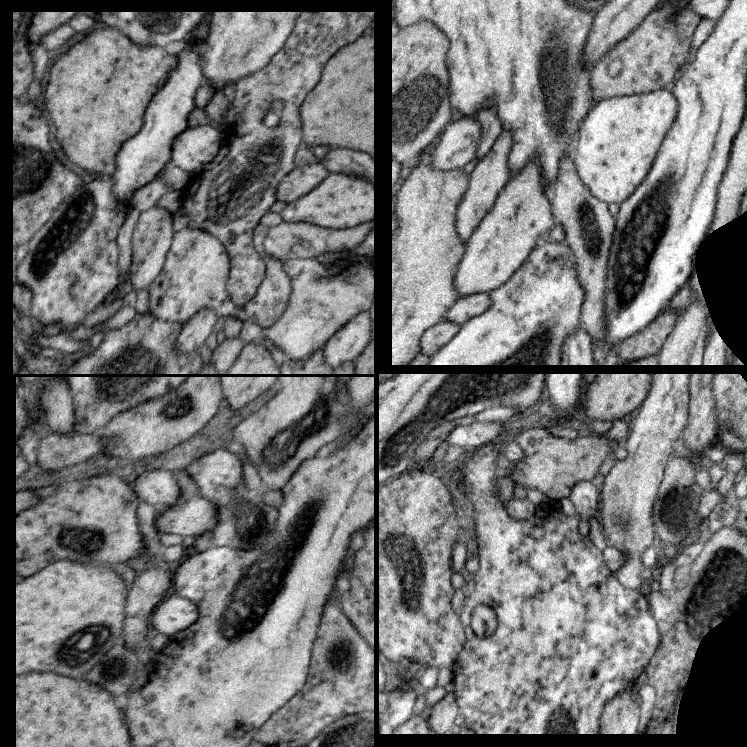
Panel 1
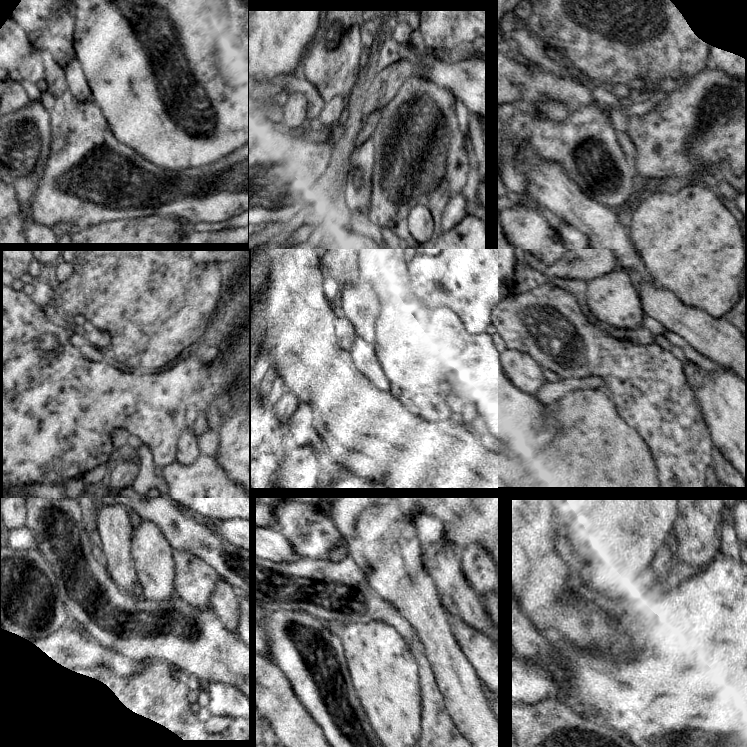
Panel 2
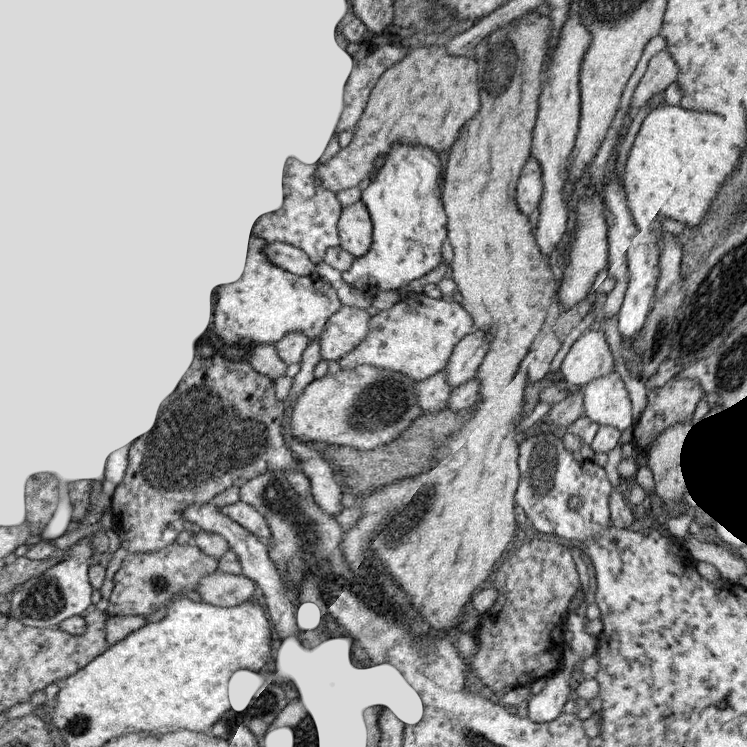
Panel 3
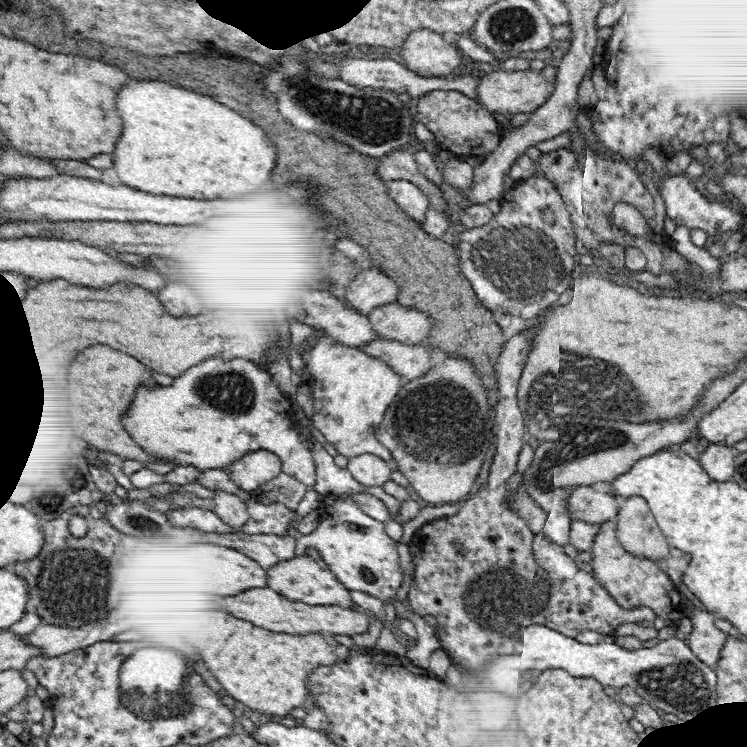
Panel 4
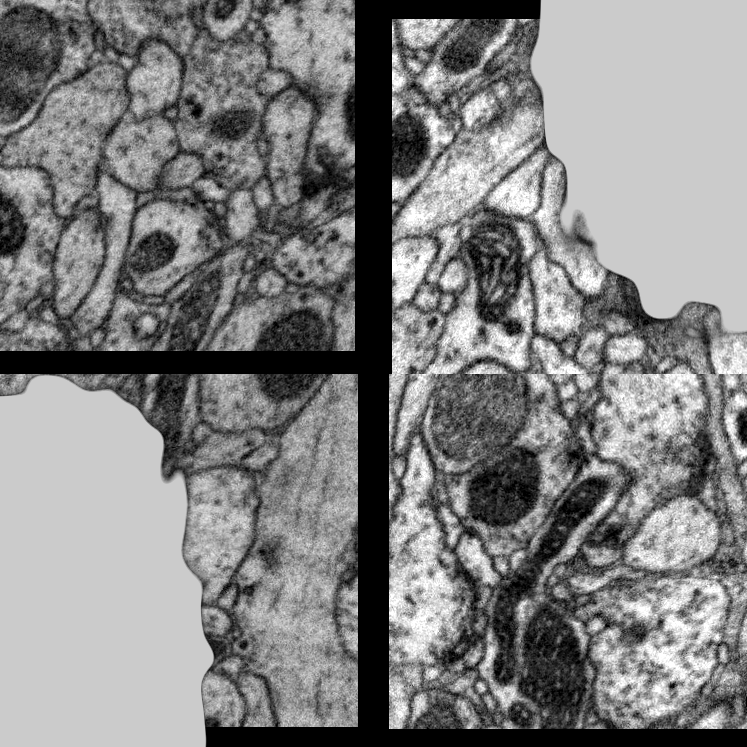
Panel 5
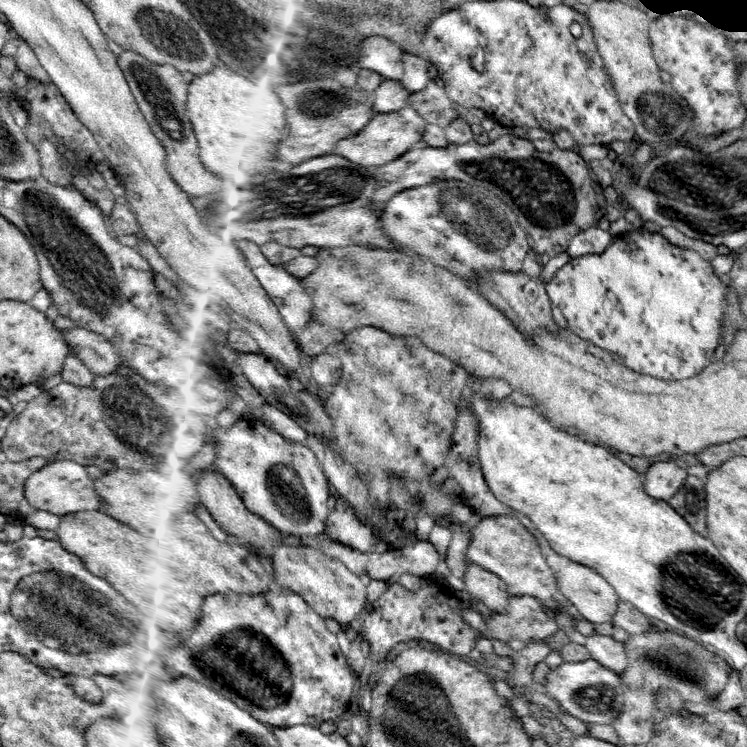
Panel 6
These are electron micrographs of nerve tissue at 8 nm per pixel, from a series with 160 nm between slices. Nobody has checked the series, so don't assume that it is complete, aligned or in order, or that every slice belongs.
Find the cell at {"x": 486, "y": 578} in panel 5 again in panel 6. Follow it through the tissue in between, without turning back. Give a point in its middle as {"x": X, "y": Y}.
{"x": 594, "y": 240}

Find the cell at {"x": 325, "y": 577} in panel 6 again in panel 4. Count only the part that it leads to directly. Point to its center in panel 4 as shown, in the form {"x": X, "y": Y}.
{"x": 268, "y": 611}

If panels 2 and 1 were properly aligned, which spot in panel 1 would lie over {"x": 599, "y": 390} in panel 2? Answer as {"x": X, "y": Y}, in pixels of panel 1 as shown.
{"x": 293, "y": 118}

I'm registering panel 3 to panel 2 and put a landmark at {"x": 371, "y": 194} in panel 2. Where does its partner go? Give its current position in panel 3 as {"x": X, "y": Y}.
{"x": 255, "y": 452}

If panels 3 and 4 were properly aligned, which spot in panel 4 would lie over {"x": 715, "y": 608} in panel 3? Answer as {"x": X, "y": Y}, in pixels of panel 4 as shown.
{"x": 629, "y": 44}

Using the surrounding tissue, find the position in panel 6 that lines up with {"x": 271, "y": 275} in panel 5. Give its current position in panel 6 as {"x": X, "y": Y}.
{"x": 316, "y": 369}

